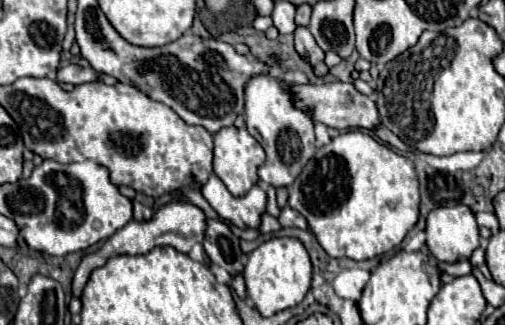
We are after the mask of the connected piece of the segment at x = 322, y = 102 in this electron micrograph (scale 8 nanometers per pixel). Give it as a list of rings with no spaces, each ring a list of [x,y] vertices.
[[[323,83],[323,85],[291,85],[289,87],[291,93],[297,99],[297,107],[307,109],[313,107],[315,109],[315,121],[325,123],[327,127],[333,129],[371,129],[377,131],[381,127],[381,119],[379,119],[379,111],[375,107],[375,101],[363,93],[359,93],[353,83]]]

